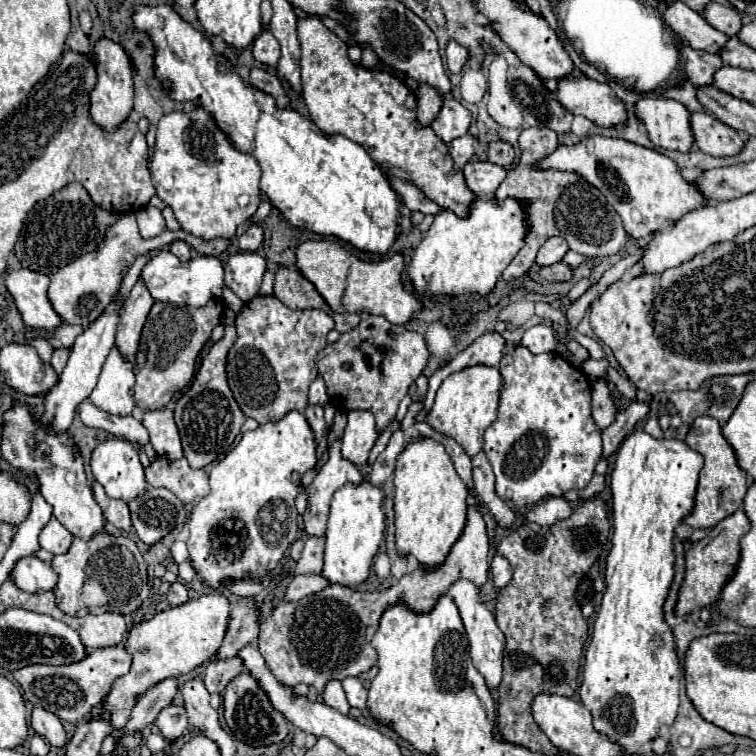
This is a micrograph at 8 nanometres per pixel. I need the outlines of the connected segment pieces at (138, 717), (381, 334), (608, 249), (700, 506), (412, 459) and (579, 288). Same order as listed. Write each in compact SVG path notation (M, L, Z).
M166 678L158 682L154 688L150 688L146 694L138 698L126 728L134 732L134 730L144 730L146 726L150 726L156 720L158 712L172 704L176 692L178 692L178 678Z
M362 314L360 324L342 334L338 342L328 344L318 352L318 374L326 382L330 404L338 412L368 410L376 418L378 434L382 434L396 418L400 400L422 374L428 364L428 348L424 336L390 324L384 316Z
M542 126L542 128L526 128L522 130L518 138L522 156L520 162L506 174L504 182L494 192L494 198L498 202L504 202L506 198L514 198L522 202L526 208L526 222L528 222L528 234L524 238L524 246L516 254L516 258L508 264L502 278L504 280L516 280L522 274L530 270L530 266L536 260L536 254L540 246L552 238L560 236L568 242L570 250L586 256L586 258L604 258L614 256L626 246L626 232L622 226L620 216L616 210L608 204L608 200L602 196L598 188L594 188L590 182L586 182L576 172L562 172L562 170L538 170L536 164L550 156L560 144L560 138L554 130Z
M700 416L694 420L694 424L690 426L690 430L686 434L686 444L692 450L696 450L698 454L702 454L704 466L702 466L700 478L698 478L694 508L684 518L684 524L692 526L692 528L714 528L720 520L728 518L730 514L734 514L736 510L742 508L742 500L748 490L748 480L746 480L746 474L738 468L734 450L724 440L718 420L714 420L712 416Z
M430 438L408 444L398 456L394 470L394 524L398 556L414 556L424 570L436 570L442 566L466 526L466 498L468 490L456 474L444 446Z
M582 278L582 280L580 280L578 284L574 284L574 288L568 292L568 298L570 298L570 300L580 298L580 296L582 296L582 294L592 286L592 284L594 284L594 282L592 282L590 278Z

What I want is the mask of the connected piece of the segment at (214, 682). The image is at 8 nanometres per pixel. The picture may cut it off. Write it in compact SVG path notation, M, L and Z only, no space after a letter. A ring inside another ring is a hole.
M234 656L228 660L214 660L204 670L204 684L210 688L210 694L222 694L232 678L236 678L242 672L242 662Z

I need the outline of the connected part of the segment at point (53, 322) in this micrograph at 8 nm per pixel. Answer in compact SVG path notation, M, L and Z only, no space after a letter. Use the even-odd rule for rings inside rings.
M10 268L4 284L28 328L50 330L62 324L62 320L58 320L58 314L46 300L46 288L50 284L46 274L28 268Z

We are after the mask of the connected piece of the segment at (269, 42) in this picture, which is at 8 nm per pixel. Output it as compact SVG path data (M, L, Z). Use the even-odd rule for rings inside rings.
M264 30L264 32L254 40L252 54L254 54L254 60L262 62L264 66L276 68L276 64L278 64L278 60L280 60L280 44L278 44L278 40L274 40L272 32Z

